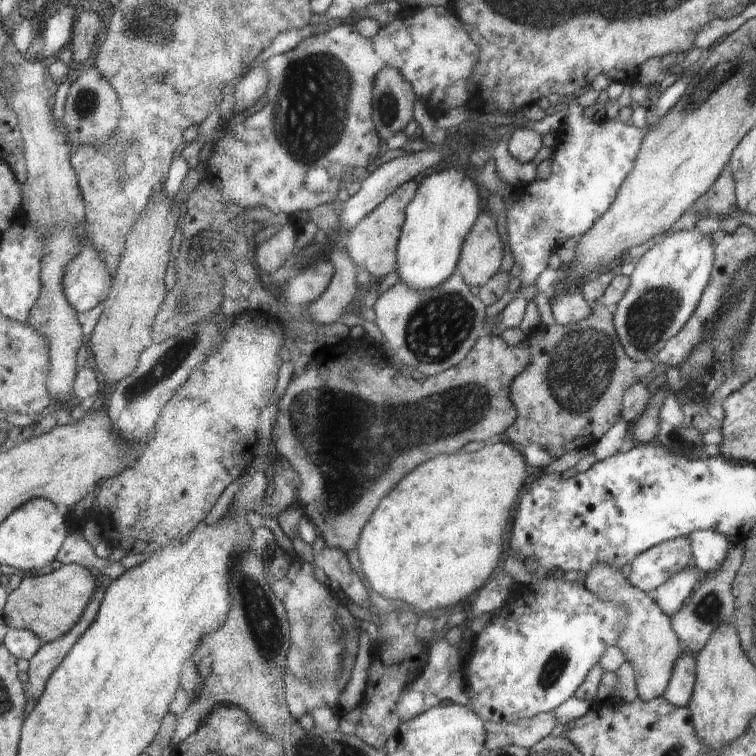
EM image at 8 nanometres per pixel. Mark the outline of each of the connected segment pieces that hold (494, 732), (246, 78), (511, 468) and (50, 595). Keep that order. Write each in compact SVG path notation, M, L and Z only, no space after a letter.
M540 713L529 719L517 720L512 724L490 721L485 723L487 729L486 746L490 751L498 746L507 747L510 745L530 749L534 744L550 735L556 726L552 713Z
M264 65L256 66L249 70L235 86L233 92L236 99L234 103L235 111L240 112L243 109L254 106L265 94L268 83L269 74Z
M499 442L490 446L484 446L477 452L472 454L462 454L462 456L436 456L430 462L422 464L420 468L416 468L414 472L410 472L404 480L400 480L400 484L392 489L375 508L374 514L368 519L368 528L364 527L364 536L359 536L358 547L356 550L359 554L362 575L368 581L368 584L384 598L388 598L392 602L408 603L413 606L421 614L425 610L433 610L436 608L446 608L458 604L460 600L464 600L466 596L470 596L472 592L476 592L478 588L486 586L486 580L492 576L494 568L498 566L498 558L500 558L500 544L502 544L502 536L506 530L506 524L512 516L516 498L520 494L520 488L524 486L528 474L526 474L526 462L522 458L522 454L510 446L510 442Z
M69 564L41 576L26 575L22 584L9 596L8 604L3 610L10 627L33 630L42 640L43 644L53 643L64 638L84 618L94 594L98 590L98 579L101 576L81 564Z

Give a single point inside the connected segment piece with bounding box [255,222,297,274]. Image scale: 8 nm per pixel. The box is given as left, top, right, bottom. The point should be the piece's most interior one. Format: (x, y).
(270, 255)

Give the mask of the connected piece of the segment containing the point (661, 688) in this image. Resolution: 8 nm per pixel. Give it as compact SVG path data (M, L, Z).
M596 563L582 579L596 597L603 598L604 601L614 601L627 609L626 627L616 644L634 667L638 697L649 701L664 694L671 682L671 676L674 675L675 664L685 651L685 646L671 627L671 618L662 612L652 594L645 593L630 584L629 580L624 580L620 570L614 567Z

